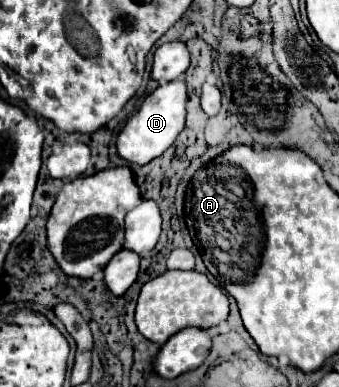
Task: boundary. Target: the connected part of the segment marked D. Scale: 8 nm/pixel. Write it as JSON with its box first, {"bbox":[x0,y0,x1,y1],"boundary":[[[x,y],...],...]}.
{"bbox":[117,79,187,165],"boundary":[[[175,79],[169,83],[159,85],[141,105],[141,109],[127,121],[123,131],[117,137],[117,151],[119,155],[129,163],[145,165],[151,159],[159,157],[163,151],[167,151],[177,135],[185,129],[185,117],[187,117],[187,83],[185,79]]]}

